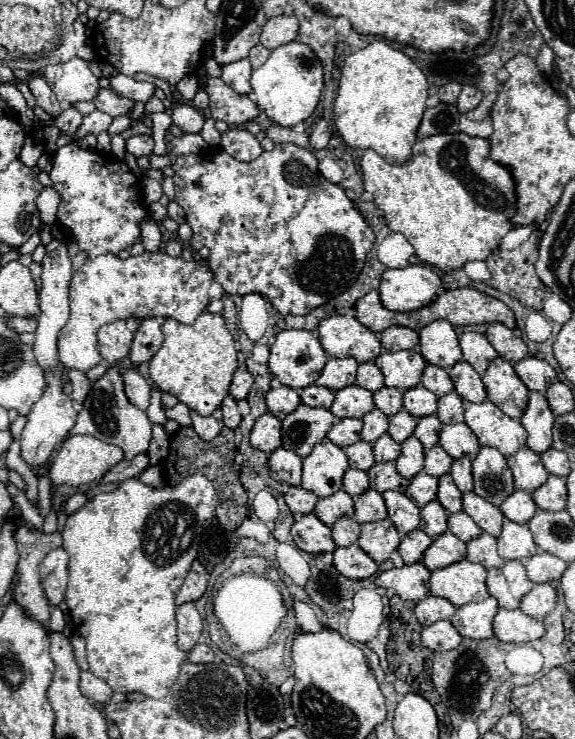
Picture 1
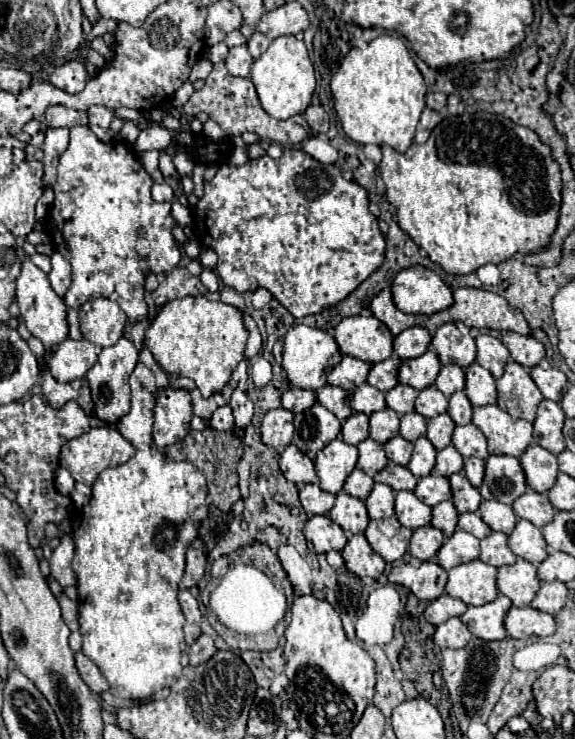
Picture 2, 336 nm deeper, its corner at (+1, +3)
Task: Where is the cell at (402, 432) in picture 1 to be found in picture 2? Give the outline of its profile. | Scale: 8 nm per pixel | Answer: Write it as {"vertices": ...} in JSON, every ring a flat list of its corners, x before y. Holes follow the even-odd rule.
{"vertices":[[412,412,412,414,406,414,400,418,400,436,404,440,418,440,420,436,426,434,426,418,418,412]]}

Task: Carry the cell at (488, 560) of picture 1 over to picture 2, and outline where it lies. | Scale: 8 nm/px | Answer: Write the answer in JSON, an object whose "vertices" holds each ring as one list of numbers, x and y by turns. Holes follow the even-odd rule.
{"vertices":[[492,532,480,542,480,560,486,564,492,564,496,568,504,564,514,564,516,554,508,546,508,536,504,532]]}

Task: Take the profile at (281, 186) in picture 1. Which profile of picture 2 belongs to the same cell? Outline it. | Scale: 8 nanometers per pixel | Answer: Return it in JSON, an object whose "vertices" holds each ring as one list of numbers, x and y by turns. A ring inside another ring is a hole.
{"vertices":[[284,148,284,154,282,158,274,160,270,156,262,156,262,158,256,158,256,160,248,160,244,166,232,166,232,164,226,164,226,166,220,166,216,176,204,184,204,198,196,204,196,212,200,214,200,218,206,222,208,226,208,234,212,238,210,242,210,248,218,254,218,274,222,278,222,282,230,288,234,288,236,292,254,292,258,288,266,288,272,292,272,296,294,316,294,318,304,318,308,314,318,314,330,306,336,306,338,302,342,302,352,290,356,290,372,272,376,272,382,262,384,262,384,248,386,248,386,242,384,242,384,234,380,232,378,228,378,220,376,216,368,210,368,192,358,186,356,182,352,180,346,180,342,176,342,170,334,164,330,166,320,166,320,162,316,162,310,154,306,154,304,150,300,148]]}

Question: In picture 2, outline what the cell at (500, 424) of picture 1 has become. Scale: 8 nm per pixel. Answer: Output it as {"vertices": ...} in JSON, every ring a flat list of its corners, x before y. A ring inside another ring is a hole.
{"vertices":[[496,404,476,406,472,422,486,436,490,454,508,454,520,458,532,444,532,424,528,420,512,418]]}

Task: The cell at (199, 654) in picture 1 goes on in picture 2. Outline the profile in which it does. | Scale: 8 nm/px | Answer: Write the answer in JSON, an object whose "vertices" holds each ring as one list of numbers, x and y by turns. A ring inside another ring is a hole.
{"vertices":[[202,634,190,648,190,666,198,666,198,664,204,664,208,662,212,656,216,654,216,646,214,646,214,640,206,634]]}

